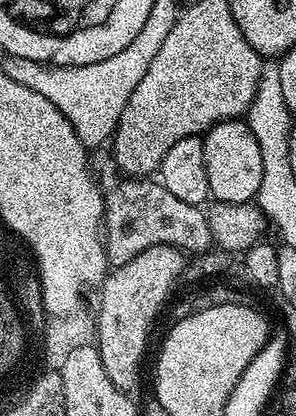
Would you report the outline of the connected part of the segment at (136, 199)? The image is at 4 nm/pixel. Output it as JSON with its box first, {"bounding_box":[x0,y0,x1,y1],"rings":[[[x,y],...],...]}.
{"bounding_box":[103,180,213,267],"rings":[[[123,180],[112,194],[106,195],[103,225],[107,260],[112,267],[129,264],[133,256],[141,256],[145,248],[154,246],[176,246],[191,256],[206,254],[213,246],[206,213],[185,204],[185,200],[177,200],[158,180]]]}

